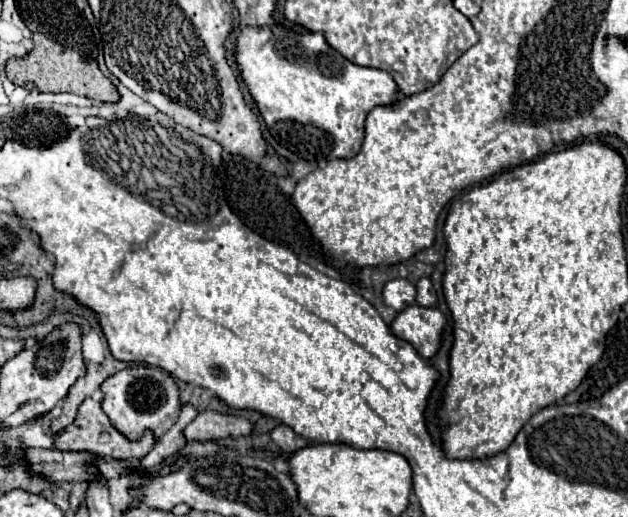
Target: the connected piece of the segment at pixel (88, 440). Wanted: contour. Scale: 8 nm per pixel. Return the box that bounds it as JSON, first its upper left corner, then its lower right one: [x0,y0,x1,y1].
[56,398,158,460]

